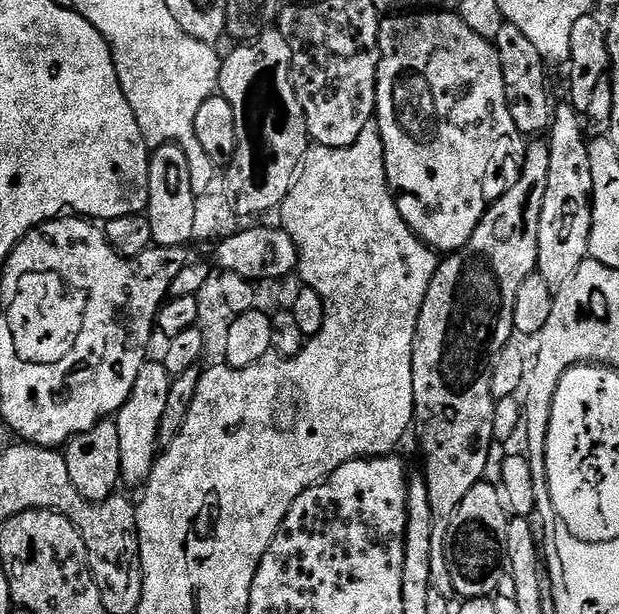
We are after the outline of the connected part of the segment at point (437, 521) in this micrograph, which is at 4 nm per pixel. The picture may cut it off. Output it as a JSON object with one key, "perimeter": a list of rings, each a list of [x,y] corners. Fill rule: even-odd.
{"perimeter":[[[534,140],[527,145],[522,161],[522,175],[486,209],[472,240],[465,248],[450,252],[439,261],[436,272],[428,284],[428,296],[420,312],[414,359],[412,360],[412,392],[414,393],[413,433],[418,433],[418,446],[422,449],[422,462],[426,465],[424,477],[428,484],[428,501],[432,504],[432,576],[430,585],[440,596],[455,597],[452,572],[448,572],[446,559],[446,533],[456,508],[464,496],[487,477],[486,465],[490,462],[490,445],[495,445],[493,414],[496,403],[492,394],[495,358],[515,337],[514,309],[516,291],[528,276],[538,268],[538,229],[540,208],[544,208],[544,192],[548,188],[548,160],[550,147],[545,141]]]}

